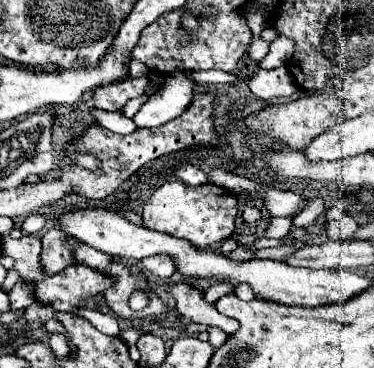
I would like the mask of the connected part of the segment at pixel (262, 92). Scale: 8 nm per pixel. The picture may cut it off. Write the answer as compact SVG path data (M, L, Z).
M286 67L272 69L272 71L256 69L250 75L248 87L258 99L264 99L264 101L270 101L276 97L288 97L296 91L296 83Z

